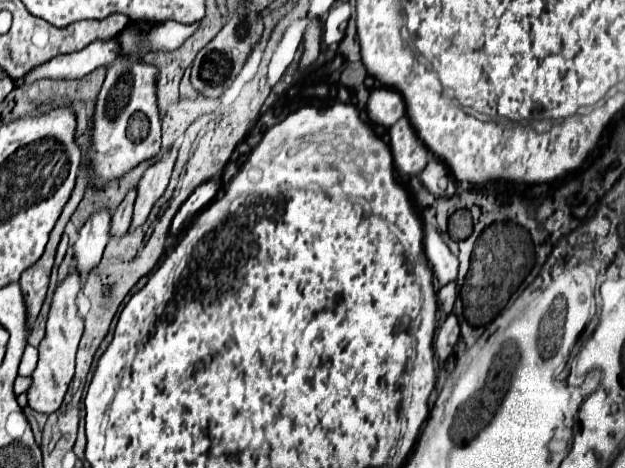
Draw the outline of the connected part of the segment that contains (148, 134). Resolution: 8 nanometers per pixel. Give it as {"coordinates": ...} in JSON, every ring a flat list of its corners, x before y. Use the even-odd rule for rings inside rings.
{"coordinates":[[112,37,108,41,100,39,88,45,80,53,58,56,36,67,26,75,23,85,42,78,67,80,82,78,85,72,91,72,94,67,106,67,106,83,110,83,110,93,100,93,98,103,96,103,90,143,86,143,82,149,90,159,88,167,94,171,96,183,102,185,134,169,138,163,152,159,160,151,160,119,158,119,158,105,156,105,158,69,154,65,144,63,142,57,124,55,120,47,120,37],[136,115,144,117,148,127,146,129,134,127,134,139,132,139,128,135,128,125,130,125,130,119]]}

